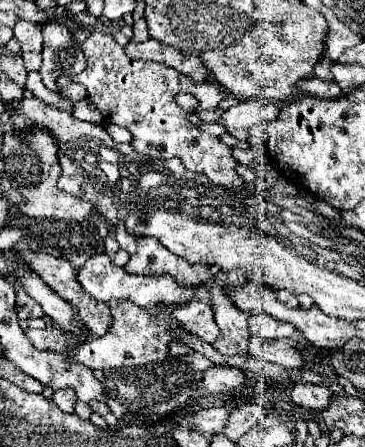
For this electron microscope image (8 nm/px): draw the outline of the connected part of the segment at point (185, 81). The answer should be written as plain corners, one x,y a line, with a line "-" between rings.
77,30
75,38
81,42
81,48
87,56
87,68
77,76
59,82
83,84
87,88
87,98
97,106
107,122
133,132
133,148
137,152
159,160
179,158
187,170
203,174
223,188
243,186
241,176
235,172
235,158
231,156
231,148
223,144
217,136
205,134
197,126
193,126
185,118
187,112
175,102
177,92
191,92
199,100
199,108
195,112
213,110
227,96
217,82
195,84
189,76
177,72
167,64
133,60
123,52
123,48
115,42
111,34
105,34
101,30

